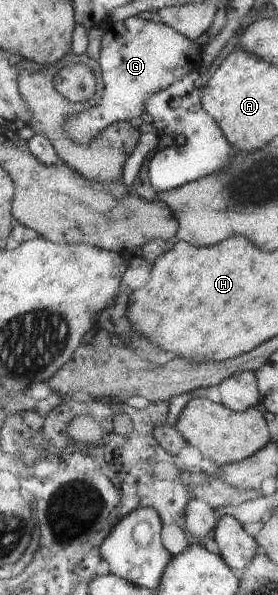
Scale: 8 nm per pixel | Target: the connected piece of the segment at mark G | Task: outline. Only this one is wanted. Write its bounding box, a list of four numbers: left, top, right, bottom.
[69,16,201,146]

